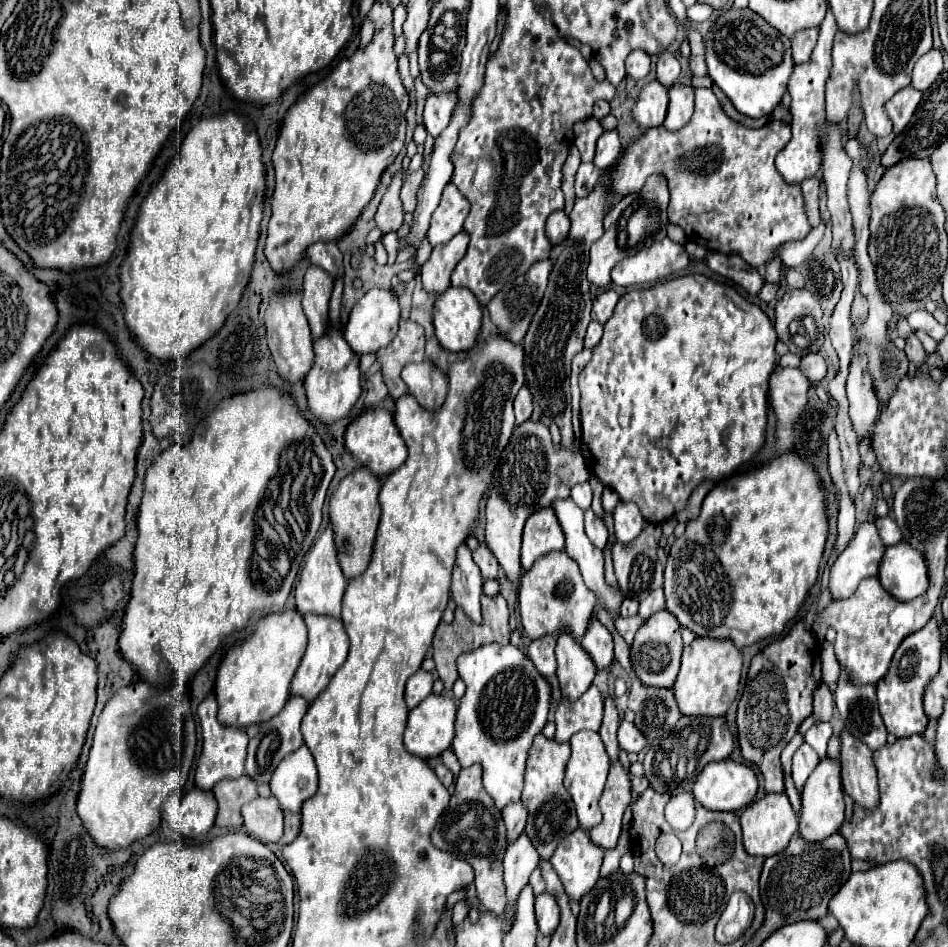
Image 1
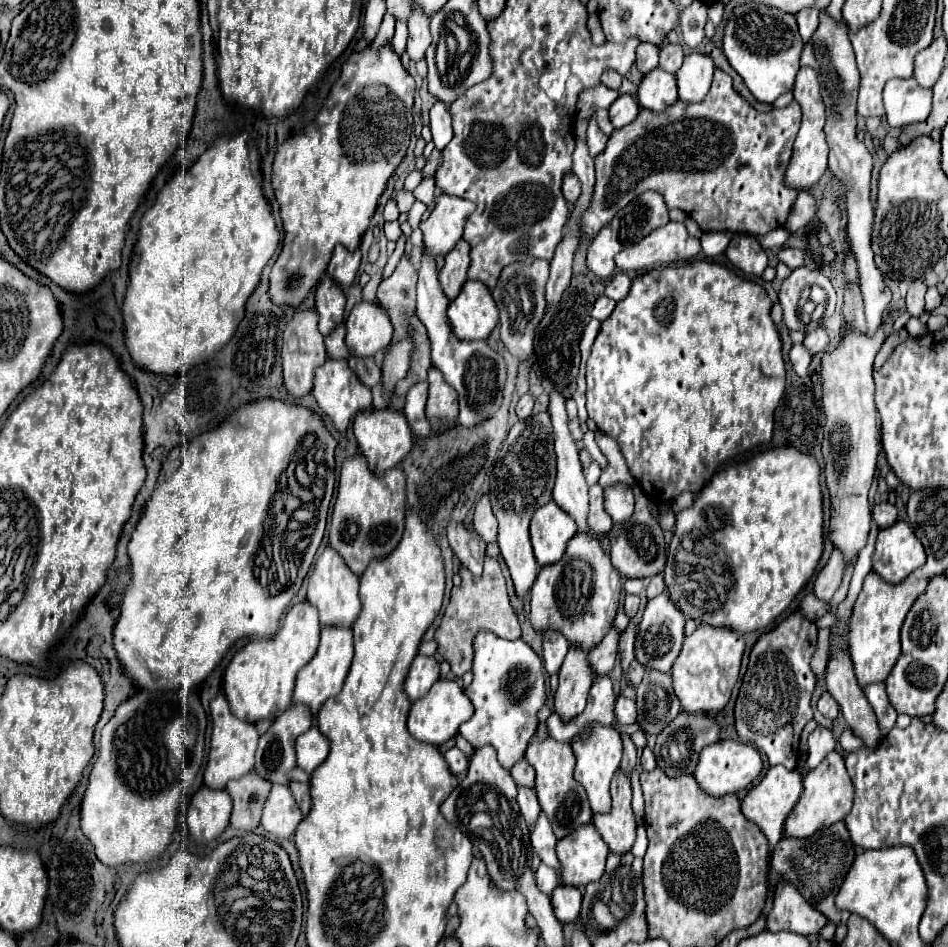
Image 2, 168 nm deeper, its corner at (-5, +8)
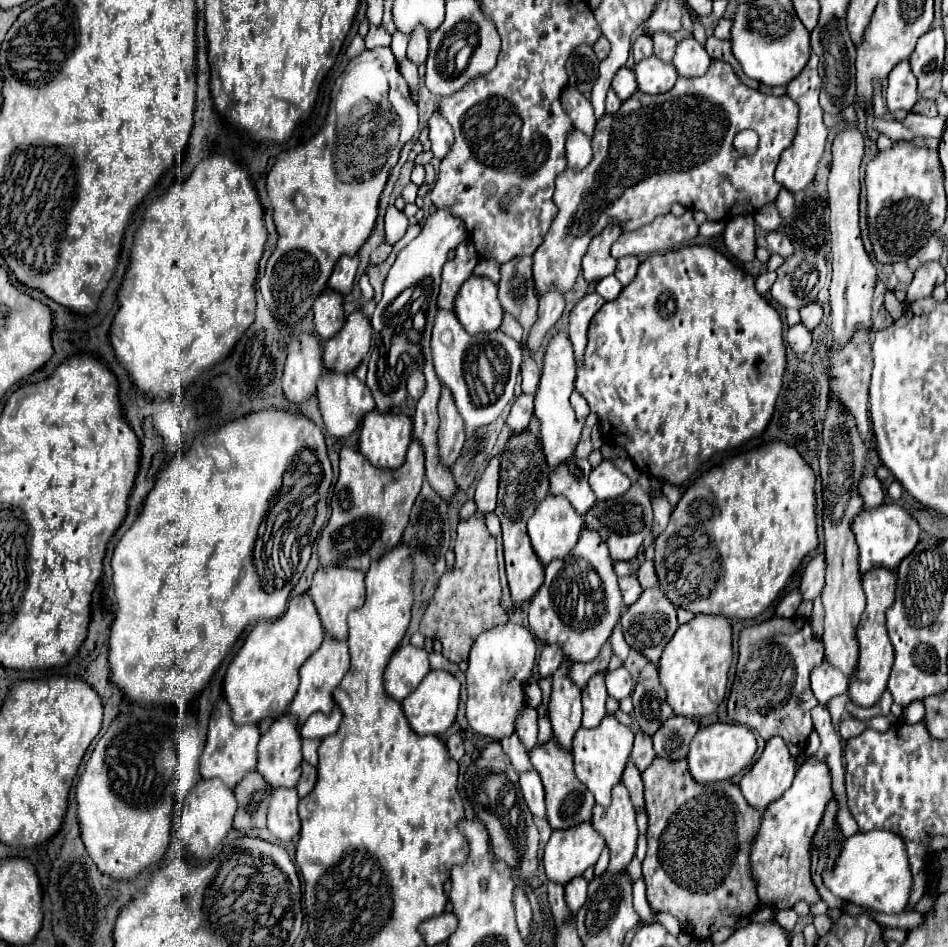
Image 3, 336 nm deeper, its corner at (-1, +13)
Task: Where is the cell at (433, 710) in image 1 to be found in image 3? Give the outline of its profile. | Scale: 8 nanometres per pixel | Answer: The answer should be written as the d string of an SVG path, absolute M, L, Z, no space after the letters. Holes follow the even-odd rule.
M431 670L421 680L421 684L401 702L409 726L419 736L427 736L427 734L439 736L439 734L443 734L455 722L457 704L459 704L459 680L445 670Z

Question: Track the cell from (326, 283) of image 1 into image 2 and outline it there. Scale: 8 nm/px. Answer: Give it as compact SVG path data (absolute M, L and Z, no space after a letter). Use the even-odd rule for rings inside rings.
M325 275L315 289L315 307L319 315L319 331L329 335L343 321L345 311L343 289L329 275Z

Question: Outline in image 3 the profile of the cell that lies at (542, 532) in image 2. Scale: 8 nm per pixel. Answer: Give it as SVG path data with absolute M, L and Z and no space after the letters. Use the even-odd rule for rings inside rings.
M547 494L547 498L539 504L533 518L529 520L527 530L529 530L531 546L533 546L535 554L537 554L537 558L541 560L543 566L547 566L551 560L565 558L573 550L573 546L579 540L579 532L583 530L583 518L577 516L577 512L569 504L569 500L565 500L565 496Z

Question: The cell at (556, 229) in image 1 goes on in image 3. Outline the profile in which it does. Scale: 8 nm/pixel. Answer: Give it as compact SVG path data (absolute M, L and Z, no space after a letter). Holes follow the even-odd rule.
M571 128L569 140L567 140L567 166L571 168L585 168L593 158L593 146L591 138L583 132L577 132L577 128Z

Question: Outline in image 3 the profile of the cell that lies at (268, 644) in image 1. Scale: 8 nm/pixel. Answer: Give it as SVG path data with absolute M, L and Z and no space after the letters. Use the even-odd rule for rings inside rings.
M301 594L301 596L291 598L287 612L279 620L259 620L253 626L253 630L249 632L249 636L247 636L245 644L241 646L241 650L235 654L233 662L227 668L225 680L223 680L223 692L225 692L225 698L231 706L233 722L237 726L243 726L243 724L253 724L253 722L257 724L263 718L283 716L287 712L293 696L297 694L301 664L321 646L323 636L325 636L325 630L323 630L317 608L315 608L309 594Z

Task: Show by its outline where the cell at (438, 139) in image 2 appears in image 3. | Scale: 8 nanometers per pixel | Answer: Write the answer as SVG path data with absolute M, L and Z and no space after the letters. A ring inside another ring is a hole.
M435 112L429 118L429 140L431 140L431 152L437 160L443 160L443 156L449 154L453 146L453 128L441 116L441 112Z

